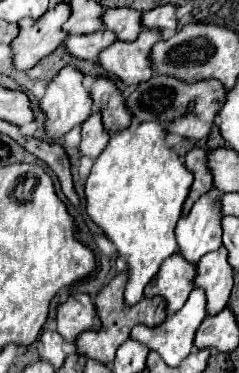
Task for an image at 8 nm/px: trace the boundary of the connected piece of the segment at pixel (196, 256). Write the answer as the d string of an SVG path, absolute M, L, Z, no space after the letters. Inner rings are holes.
M202 196L192 206L190 214L178 220L174 236L178 242L178 252L186 258L186 262L198 264L204 254L222 246L220 220L222 214L218 210L218 202L208 196Z

